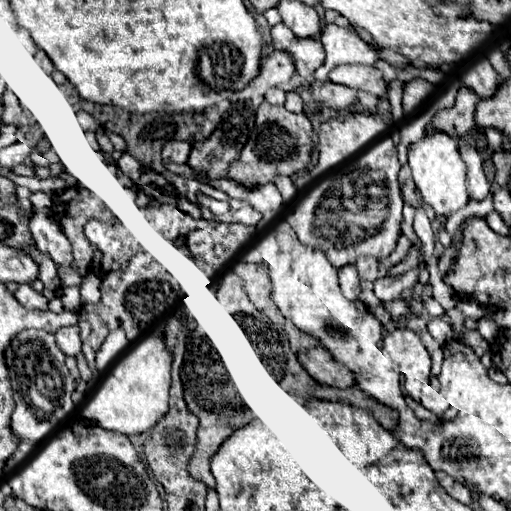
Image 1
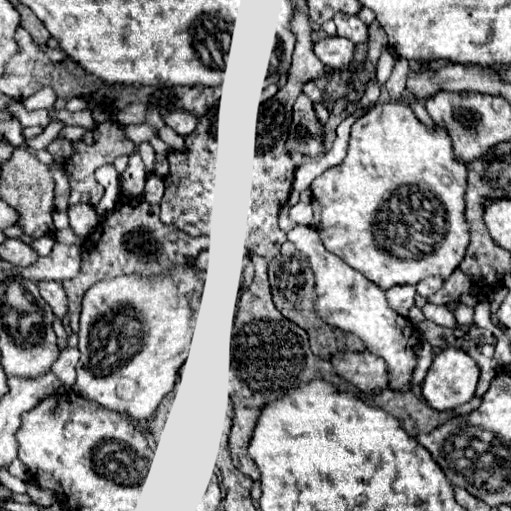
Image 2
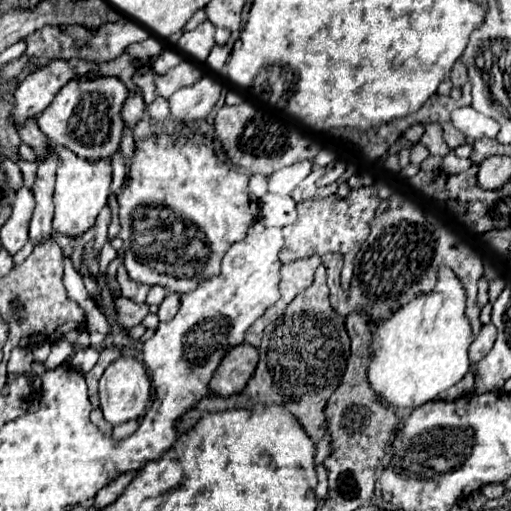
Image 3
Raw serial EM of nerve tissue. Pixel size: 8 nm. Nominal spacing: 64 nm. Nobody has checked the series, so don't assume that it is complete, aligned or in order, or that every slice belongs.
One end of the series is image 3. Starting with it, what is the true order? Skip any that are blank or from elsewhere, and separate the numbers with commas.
3, 1, 2

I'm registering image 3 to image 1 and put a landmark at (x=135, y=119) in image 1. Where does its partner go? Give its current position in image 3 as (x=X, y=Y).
(x=364, y=133)

